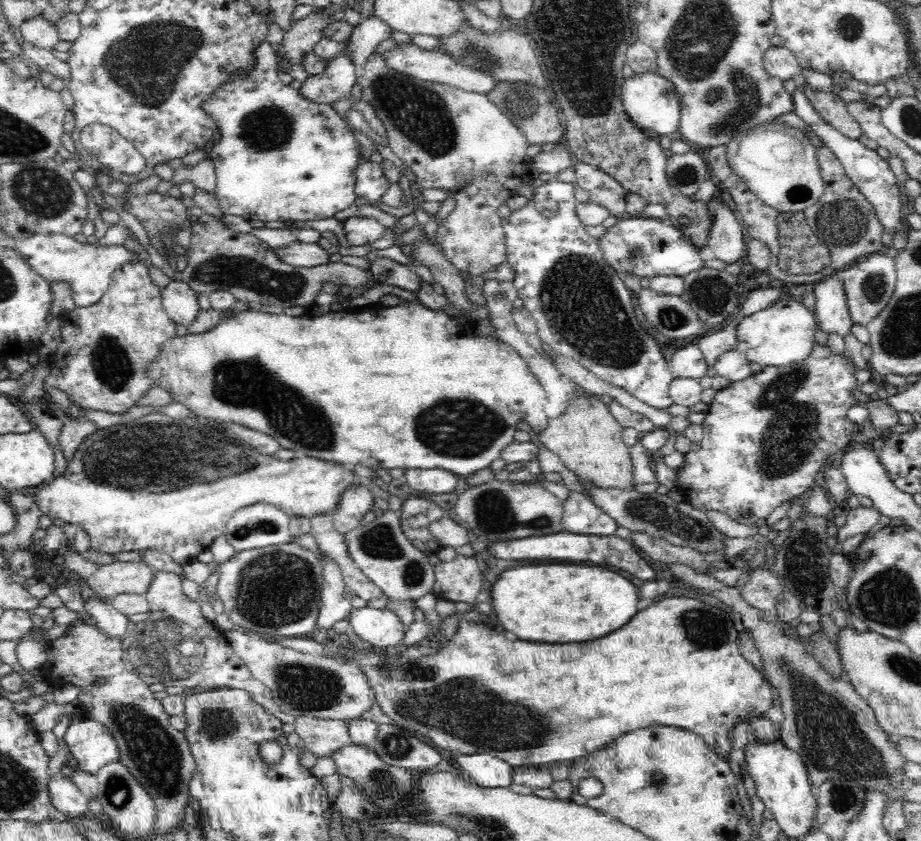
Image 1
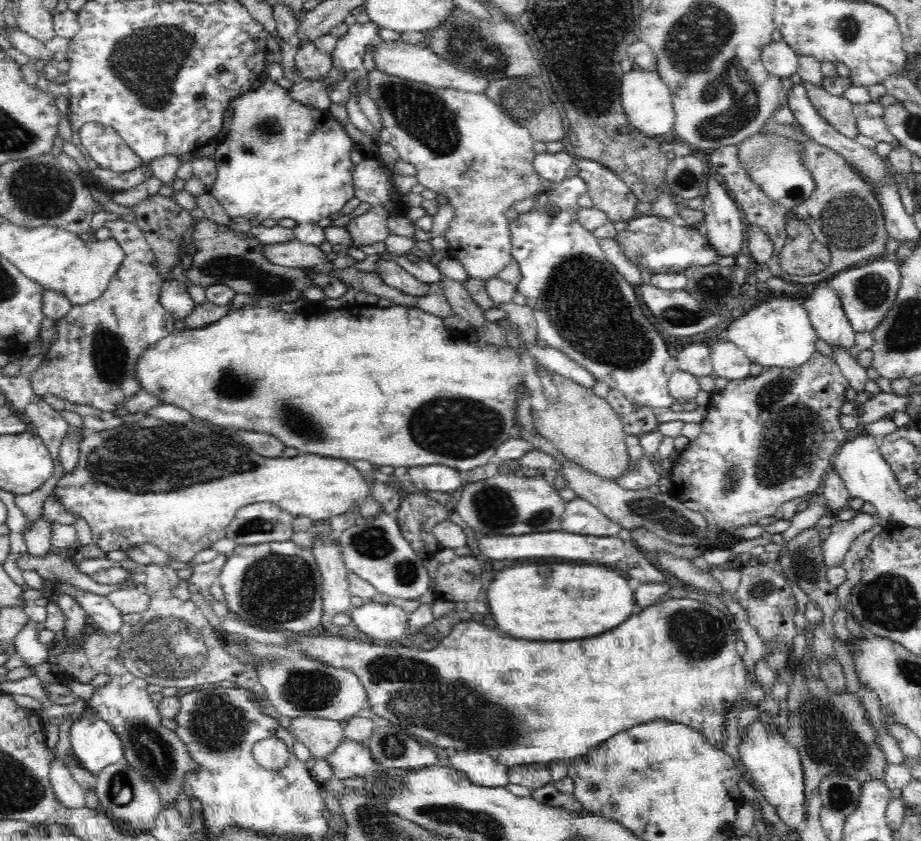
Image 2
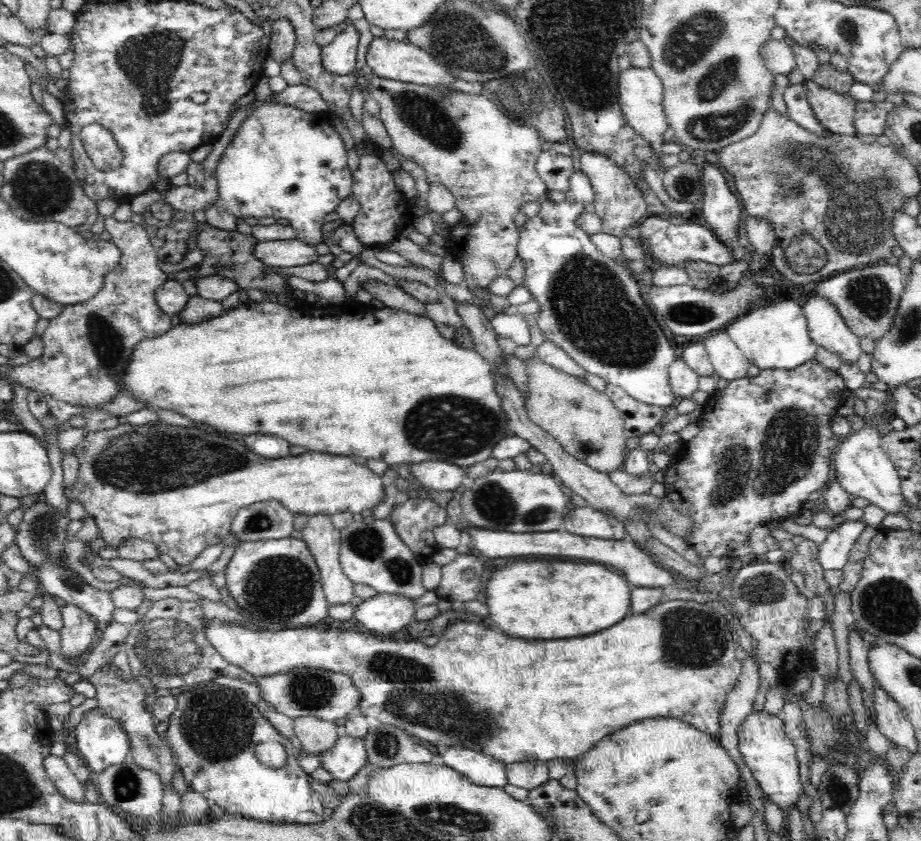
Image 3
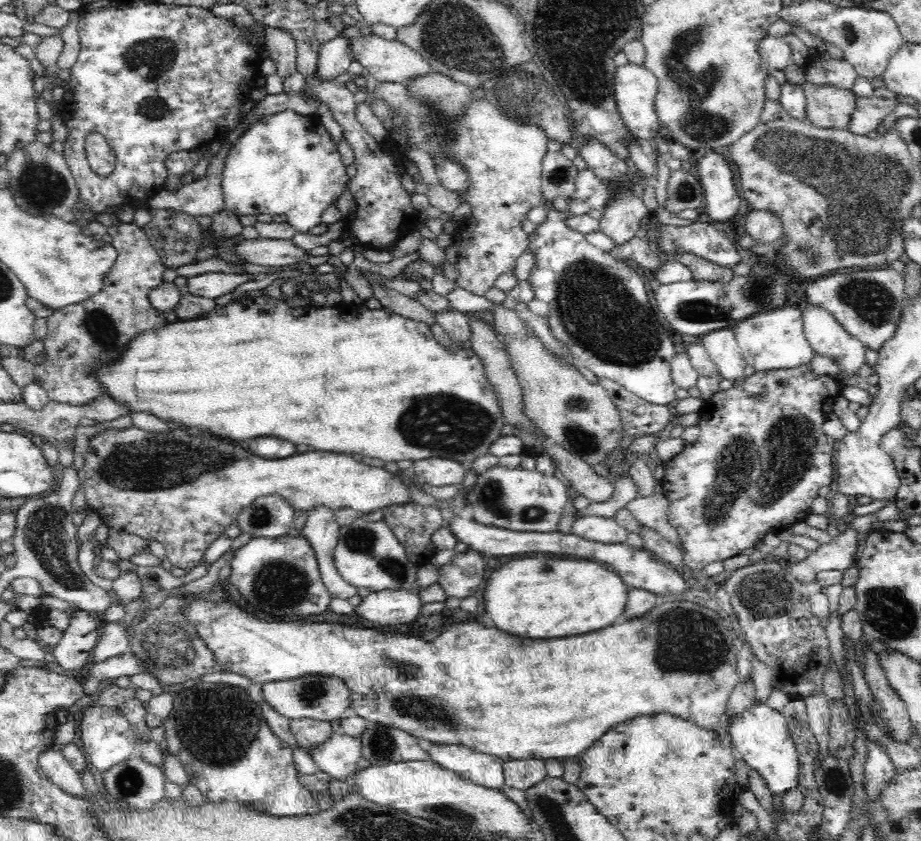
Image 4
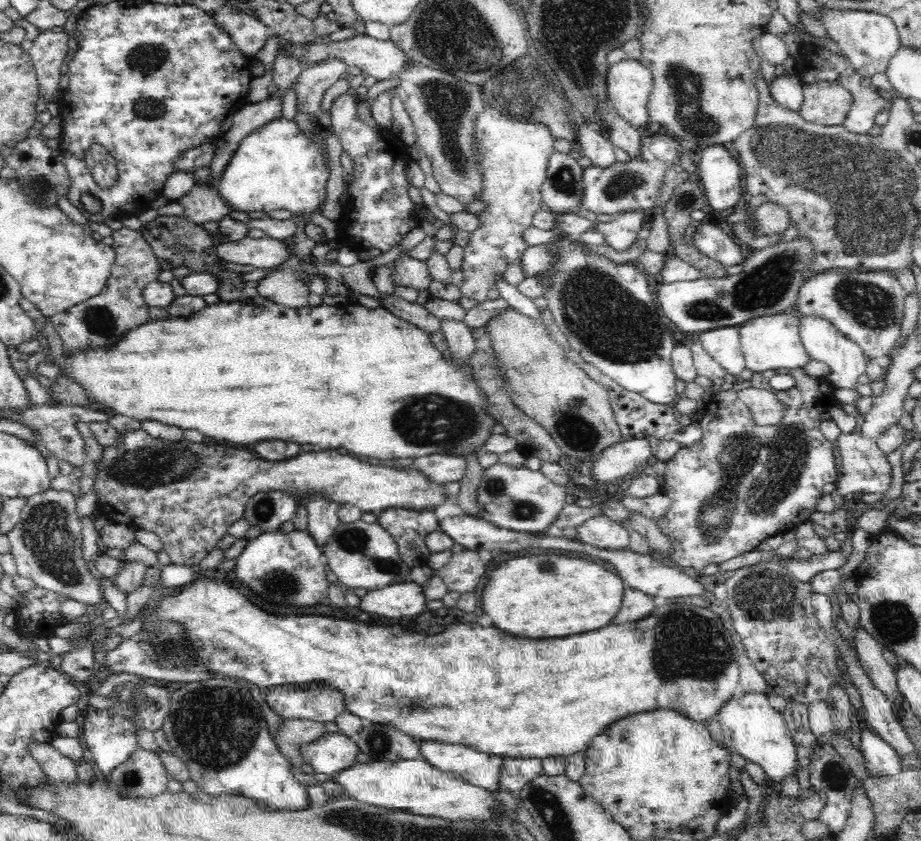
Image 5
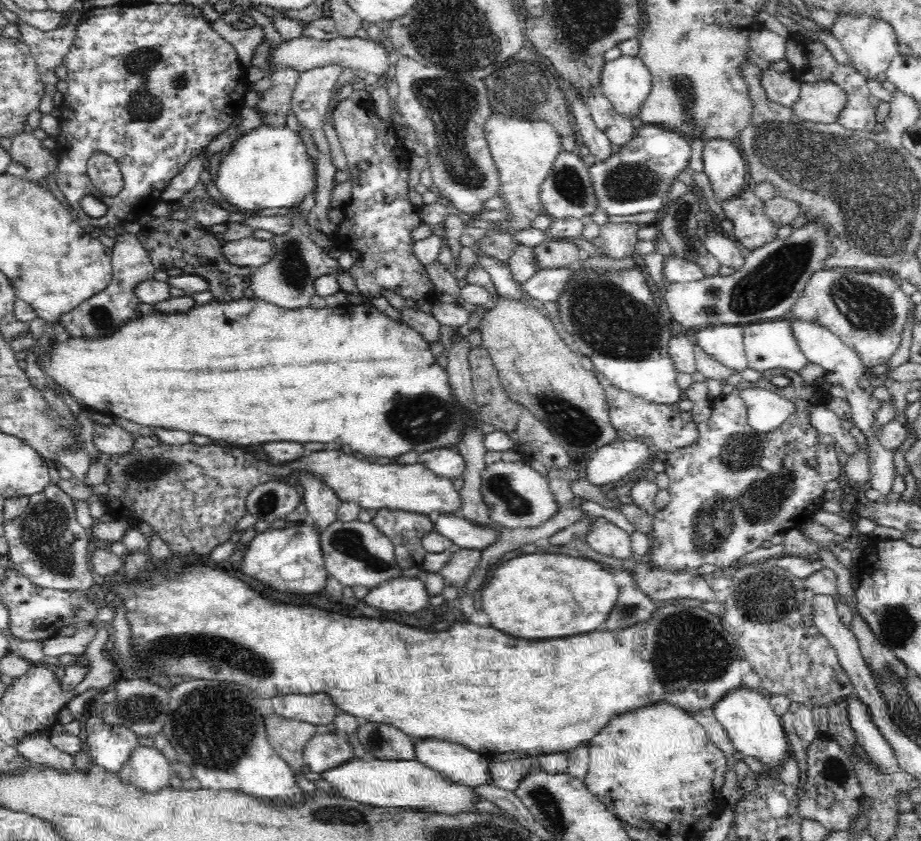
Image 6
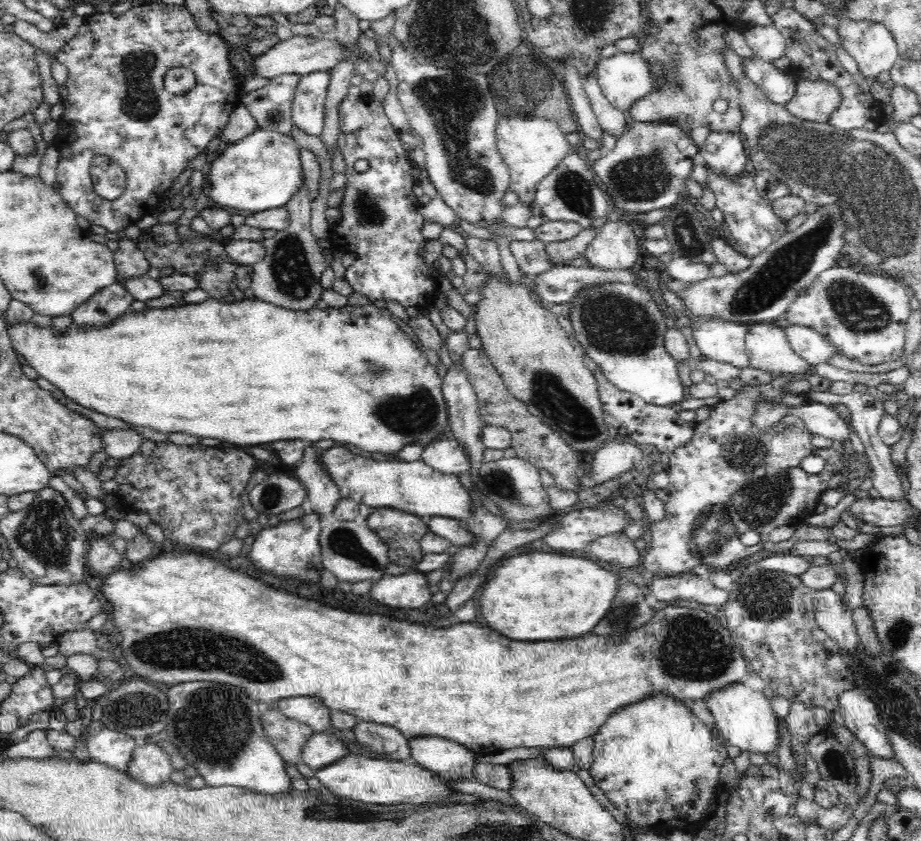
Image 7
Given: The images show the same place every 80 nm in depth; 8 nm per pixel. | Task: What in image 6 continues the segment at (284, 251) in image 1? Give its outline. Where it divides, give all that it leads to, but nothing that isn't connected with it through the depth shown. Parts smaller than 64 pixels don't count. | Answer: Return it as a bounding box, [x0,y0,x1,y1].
[222,236,275,270]

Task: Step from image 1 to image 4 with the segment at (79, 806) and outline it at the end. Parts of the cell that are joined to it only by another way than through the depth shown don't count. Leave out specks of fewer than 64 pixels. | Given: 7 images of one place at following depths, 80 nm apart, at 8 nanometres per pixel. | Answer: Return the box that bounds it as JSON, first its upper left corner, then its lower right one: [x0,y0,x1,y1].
[38,747,86,798]

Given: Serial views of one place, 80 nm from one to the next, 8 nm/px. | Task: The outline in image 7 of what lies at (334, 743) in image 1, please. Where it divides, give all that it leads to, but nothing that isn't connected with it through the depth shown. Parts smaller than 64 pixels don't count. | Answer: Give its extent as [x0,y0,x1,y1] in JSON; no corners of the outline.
[260,706,315,767]

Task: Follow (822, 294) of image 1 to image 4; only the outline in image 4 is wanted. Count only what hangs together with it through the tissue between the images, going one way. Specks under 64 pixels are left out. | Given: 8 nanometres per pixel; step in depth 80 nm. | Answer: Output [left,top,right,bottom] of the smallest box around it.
[802,307,865,386]

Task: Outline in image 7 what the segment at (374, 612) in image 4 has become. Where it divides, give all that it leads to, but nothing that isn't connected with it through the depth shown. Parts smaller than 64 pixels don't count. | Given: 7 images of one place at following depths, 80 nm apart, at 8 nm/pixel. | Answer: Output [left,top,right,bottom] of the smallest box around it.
[370,569,434,608]

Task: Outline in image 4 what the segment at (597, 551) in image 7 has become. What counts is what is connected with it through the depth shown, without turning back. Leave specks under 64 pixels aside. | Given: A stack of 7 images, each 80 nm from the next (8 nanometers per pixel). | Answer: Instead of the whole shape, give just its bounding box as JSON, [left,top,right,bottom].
[571,516,628,543]

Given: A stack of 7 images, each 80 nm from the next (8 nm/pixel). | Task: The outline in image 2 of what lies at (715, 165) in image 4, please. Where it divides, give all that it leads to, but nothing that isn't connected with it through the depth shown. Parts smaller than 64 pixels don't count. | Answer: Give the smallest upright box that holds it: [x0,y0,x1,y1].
[703,175,745,256]

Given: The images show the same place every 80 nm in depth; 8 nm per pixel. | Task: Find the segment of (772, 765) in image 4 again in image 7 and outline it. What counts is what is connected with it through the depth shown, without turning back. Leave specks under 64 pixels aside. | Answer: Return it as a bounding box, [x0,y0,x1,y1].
[706,681,779,756]

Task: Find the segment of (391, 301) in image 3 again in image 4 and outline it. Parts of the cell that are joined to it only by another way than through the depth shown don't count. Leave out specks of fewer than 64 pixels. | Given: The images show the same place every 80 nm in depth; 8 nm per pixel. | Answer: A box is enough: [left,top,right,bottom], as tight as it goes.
[372,285,434,327]

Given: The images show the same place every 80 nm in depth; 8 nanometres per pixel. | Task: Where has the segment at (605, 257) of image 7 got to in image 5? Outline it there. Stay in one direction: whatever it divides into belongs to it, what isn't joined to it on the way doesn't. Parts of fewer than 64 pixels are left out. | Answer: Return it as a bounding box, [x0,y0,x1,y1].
[596,210,648,252]

